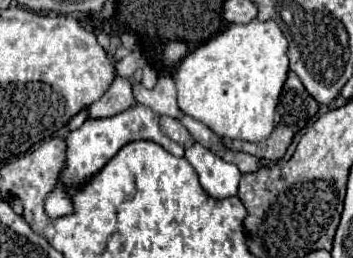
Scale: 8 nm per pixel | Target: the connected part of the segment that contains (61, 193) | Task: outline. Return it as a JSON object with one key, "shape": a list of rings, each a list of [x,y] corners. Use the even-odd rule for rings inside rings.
{"shape":[[[134,105],[134,107],[122,111],[122,113],[114,115],[114,117],[108,117],[108,119],[86,119],[84,125],[80,129],[72,131],[68,135],[68,139],[66,139],[66,147],[68,147],[66,149],[66,161],[64,161],[64,167],[60,171],[58,185],[50,191],[50,195],[44,201],[46,215],[52,217],[52,219],[72,215],[74,207],[72,207],[72,193],[70,191],[84,187],[130,141],[140,141],[140,139],[154,141],[154,143],[162,145],[166,151],[170,151],[172,155],[184,157],[184,147],[174,143],[170,137],[166,137],[160,131],[158,121],[160,121],[158,115],[152,109],[144,107],[144,105]]]}

